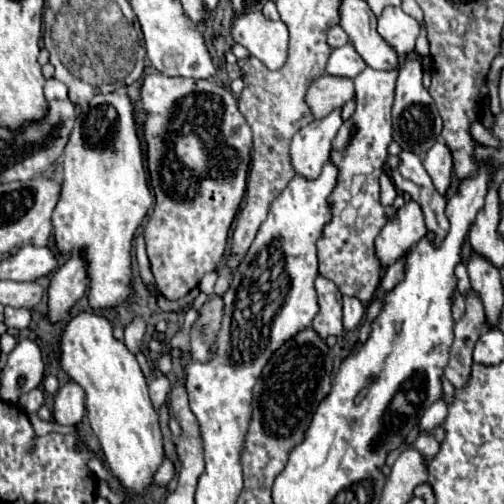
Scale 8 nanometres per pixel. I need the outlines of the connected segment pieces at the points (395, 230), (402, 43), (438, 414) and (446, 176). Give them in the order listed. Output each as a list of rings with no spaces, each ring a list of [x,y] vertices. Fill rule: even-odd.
[[[410,199],[382,227],[376,239],[376,253],[380,255],[380,261],[384,265],[390,265],[398,257],[402,257],[410,247],[414,247],[426,233],[428,229],[424,225],[422,207]]]
[[[386,7],[378,19],[378,33],[402,57],[414,49],[420,25],[400,7]]]
[[[440,397],[438,401],[434,401],[434,403],[424,411],[424,415],[422,415],[422,419],[420,419],[420,429],[432,431],[434,427],[442,425],[444,417],[446,417],[446,401],[444,401],[444,397]]]
[[[436,141],[424,157],[424,169],[428,171],[428,175],[434,181],[434,187],[442,195],[446,193],[446,189],[450,185],[452,167],[454,167],[454,161],[452,161],[452,153],[450,153],[448,145],[444,141]]]

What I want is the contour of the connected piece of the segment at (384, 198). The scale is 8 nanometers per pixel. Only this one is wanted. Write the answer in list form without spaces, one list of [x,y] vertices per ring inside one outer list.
[[[382,173],[382,177],[380,177],[380,203],[392,205],[394,199],[396,199],[396,187],[394,187],[392,179],[386,173]]]

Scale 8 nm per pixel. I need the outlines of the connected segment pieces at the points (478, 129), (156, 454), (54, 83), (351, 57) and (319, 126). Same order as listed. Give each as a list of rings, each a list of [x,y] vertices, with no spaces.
[[[476,119],[476,123],[472,123],[472,135],[476,137],[478,143],[488,145],[488,147],[500,147],[500,141],[494,136],[489,129],[485,128],[479,119]]]
[[[80,311],[62,329],[60,367],[74,383],[78,383],[84,389],[88,419],[90,419],[94,433],[100,439],[104,459],[106,459],[110,471],[114,473],[114,477],[122,483],[122,487],[128,493],[144,493],[144,489],[152,483],[154,471],[164,461],[164,449],[162,449],[162,433],[160,433],[160,425],[158,425],[158,413],[150,403],[148,383],[136,361],[136,355],[130,353],[128,347],[114,337],[114,327],[104,315],[100,315],[96,311]]]
[[[48,79],[44,85],[44,97],[48,101],[50,99],[64,99],[64,97],[68,97],[68,89],[58,79]]]
[[[346,43],[346,45],[342,45],[330,53],[326,71],[330,75],[338,75],[338,77],[356,77],[360,71],[364,71],[364,67],[366,67],[366,63],[356,53],[354,45]]]
[[[334,109],[330,115],[326,115],[324,119],[312,121],[292,137],[290,159],[298,175],[304,175],[308,179],[314,179],[316,175],[320,175],[322,165],[330,159],[332,141],[340,125],[342,125],[340,109]]]

